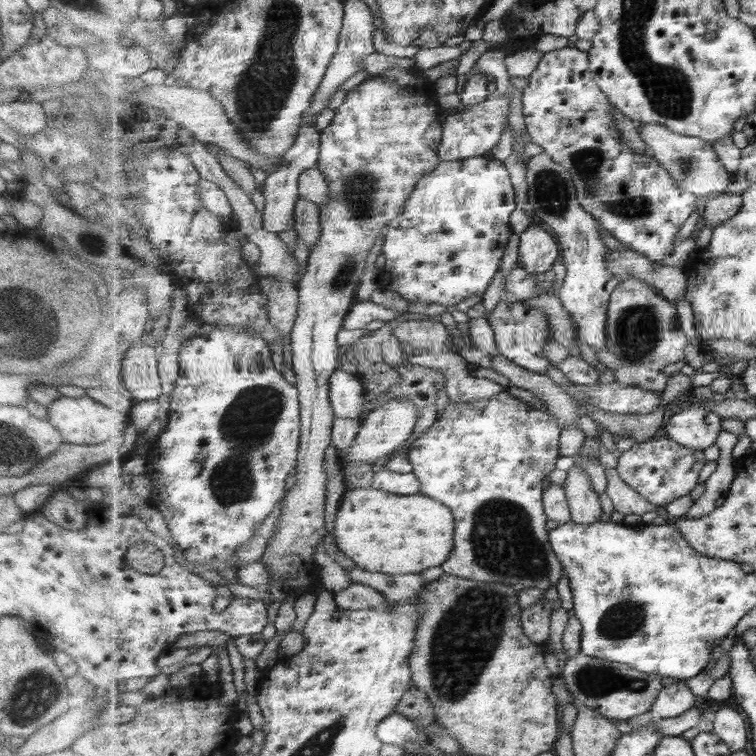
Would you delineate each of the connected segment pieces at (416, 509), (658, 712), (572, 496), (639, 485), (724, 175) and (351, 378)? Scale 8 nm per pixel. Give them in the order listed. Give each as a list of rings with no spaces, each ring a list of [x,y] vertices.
[[[371,487],[345,491],[338,507],[333,532],[339,550],[345,552],[345,556],[349,556],[359,567],[395,576],[420,574],[423,570],[447,563],[456,546],[453,537],[455,528],[454,513],[440,501],[421,494],[402,496]]]
[[[679,680],[678,683],[663,687],[651,712],[654,717],[675,718],[691,710],[697,702],[697,697],[685,681]]]
[[[573,466],[569,470],[568,481],[564,490],[572,513],[572,522],[590,526],[599,522],[604,511],[600,494],[591,487],[590,477],[581,470],[581,466]]]
[[[663,436],[636,443],[619,454],[617,469],[626,484],[637,490],[648,502],[666,508],[695,490],[705,464],[707,460],[703,450],[687,448],[668,436]]]
[[[661,124],[636,125],[638,125],[640,139],[646,144],[648,154],[659,160],[661,168],[665,168],[673,176],[675,184],[685,192],[691,192],[700,199],[715,198],[731,186],[733,174],[725,168],[713,144],[696,137],[682,136]]]
[[[339,370],[331,374],[329,392],[336,416],[359,419],[363,412],[364,394],[367,392],[363,380],[356,374]]]

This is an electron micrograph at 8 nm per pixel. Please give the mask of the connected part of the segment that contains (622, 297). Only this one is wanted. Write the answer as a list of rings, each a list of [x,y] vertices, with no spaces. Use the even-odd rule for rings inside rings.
[[[630,279],[617,285],[610,298],[607,312],[607,342],[605,348],[596,353],[599,363],[613,372],[614,381],[625,385],[637,384],[641,388],[661,393],[667,388],[671,376],[688,363],[687,352],[685,352],[687,345],[689,340],[681,330],[675,304],[659,296],[649,284],[638,279]]]

